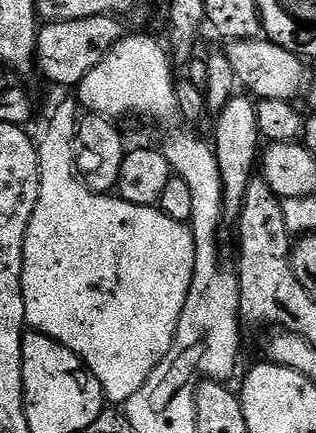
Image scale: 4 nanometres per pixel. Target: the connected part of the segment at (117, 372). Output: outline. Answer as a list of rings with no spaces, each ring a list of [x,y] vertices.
[[[77,101],[62,102],[58,111],[50,118],[46,126],[46,135],[37,143],[38,167],[40,168],[40,192],[36,200],[36,208],[32,212],[32,220],[28,220],[28,232],[24,236],[24,268],[22,269],[22,291],[24,292],[24,312],[27,327],[35,334],[43,334],[56,340],[64,348],[68,348],[86,367],[100,380],[105,401],[124,404],[140,388],[144,388],[144,380],[156,372],[156,368],[168,356],[172,348],[172,340],[176,336],[176,328],[180,324],[180,312],[184,312],[184,300],[188,300],[188,288],[192,288],[192,272],[196,268],[196,248],[189,225],[172,220],[158,206],[137,206],[128,204],[122,198],[109,193],[94,193],[78,179],[74,169],[74,137],[78,131],[80,106]]]

